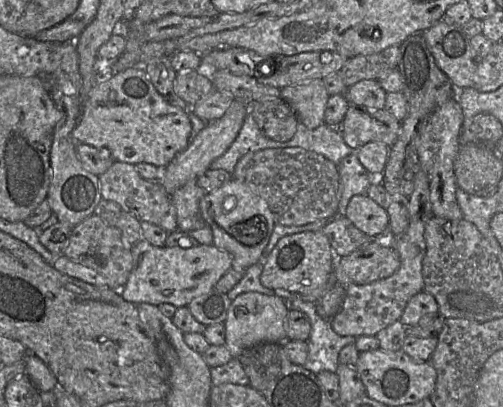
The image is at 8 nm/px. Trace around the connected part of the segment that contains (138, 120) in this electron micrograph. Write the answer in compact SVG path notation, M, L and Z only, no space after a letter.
M131 68L102 77L84 99L81 116L72 131L72 138L76 144L88 145L99 151L106 151L113 162L134 166L147 163L164 169L186 148L192 138L189 109L175 106L159 94L146 79L142 68Z

